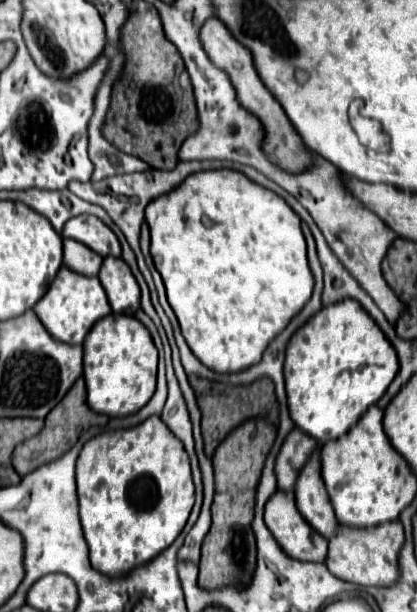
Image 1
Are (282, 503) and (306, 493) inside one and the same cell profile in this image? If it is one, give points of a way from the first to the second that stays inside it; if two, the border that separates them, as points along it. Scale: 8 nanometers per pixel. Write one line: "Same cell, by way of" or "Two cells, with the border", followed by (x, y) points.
Two cells, with the border (294, 493), (297, 510), (299, 510), (301, 516), (303, 516), (303, 518), (317, 532), (319, 532), (319, 534), (325, 540), (328, 541)

